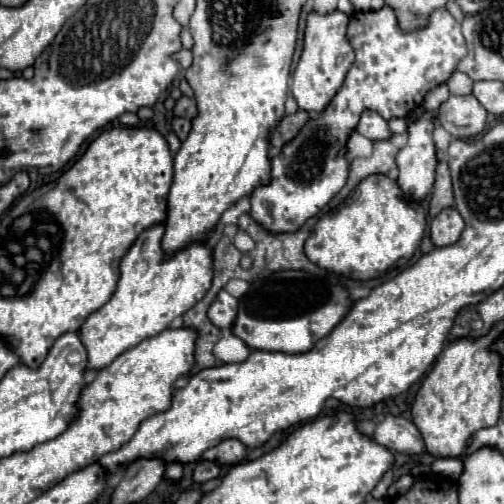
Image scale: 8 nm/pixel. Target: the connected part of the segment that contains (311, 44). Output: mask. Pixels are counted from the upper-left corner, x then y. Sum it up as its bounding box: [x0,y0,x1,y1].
[291,10,355,114]

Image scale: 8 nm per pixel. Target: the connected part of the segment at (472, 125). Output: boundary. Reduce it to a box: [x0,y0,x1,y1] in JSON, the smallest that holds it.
[439,96,487,138]

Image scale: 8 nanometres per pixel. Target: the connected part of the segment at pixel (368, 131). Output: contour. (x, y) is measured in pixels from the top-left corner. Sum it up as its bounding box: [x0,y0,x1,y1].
[357,110,391,142]

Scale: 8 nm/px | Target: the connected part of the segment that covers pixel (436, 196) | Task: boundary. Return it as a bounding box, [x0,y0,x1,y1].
[428,152,453,219]

